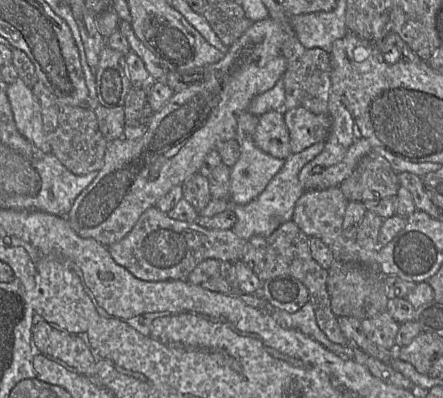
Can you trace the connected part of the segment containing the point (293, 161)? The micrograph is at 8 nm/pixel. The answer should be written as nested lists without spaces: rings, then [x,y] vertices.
[[[321,141],[300,153],[291,153],[285,159],[282,169],[271,179],[264,191],[257,198],[245,205],[232,205],[231,208],[237,217],[232,231],[239,238],[246,241],[253,236],[261,236],[267,239],[282,224],[291,221],[296,202],[305,192],[298,180],[298,175],[308,162],[322,152],[324,146],[325,141]]]

